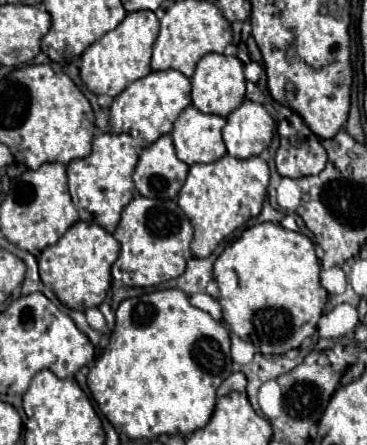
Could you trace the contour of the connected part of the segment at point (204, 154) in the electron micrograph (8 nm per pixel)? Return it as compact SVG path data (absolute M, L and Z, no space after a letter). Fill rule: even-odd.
M187 106L173 128L173 144L177 158L185 164L215 162L225 156L225 144L221 140L221 128L225 126L223 116L203 114L193 106Z

